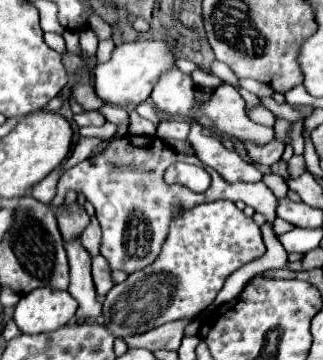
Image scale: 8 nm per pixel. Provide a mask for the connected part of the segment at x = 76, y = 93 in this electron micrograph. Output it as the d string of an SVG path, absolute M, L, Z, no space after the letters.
M90 82L84 85L76 84L72 90L72 96L85 110L96 110L104 105L104 103L95 96Z

